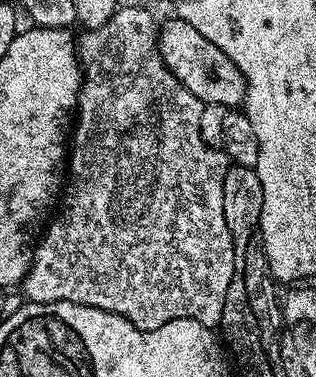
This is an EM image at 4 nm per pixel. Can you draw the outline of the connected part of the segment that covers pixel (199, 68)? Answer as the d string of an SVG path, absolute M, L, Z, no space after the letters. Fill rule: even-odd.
M174 19L159 30L159 54L169 67L171 74L178 79L204 105L226 105L239 107L247 96L247 84L239 68L217 47L217 43L209 43L193 23L186 19Z

